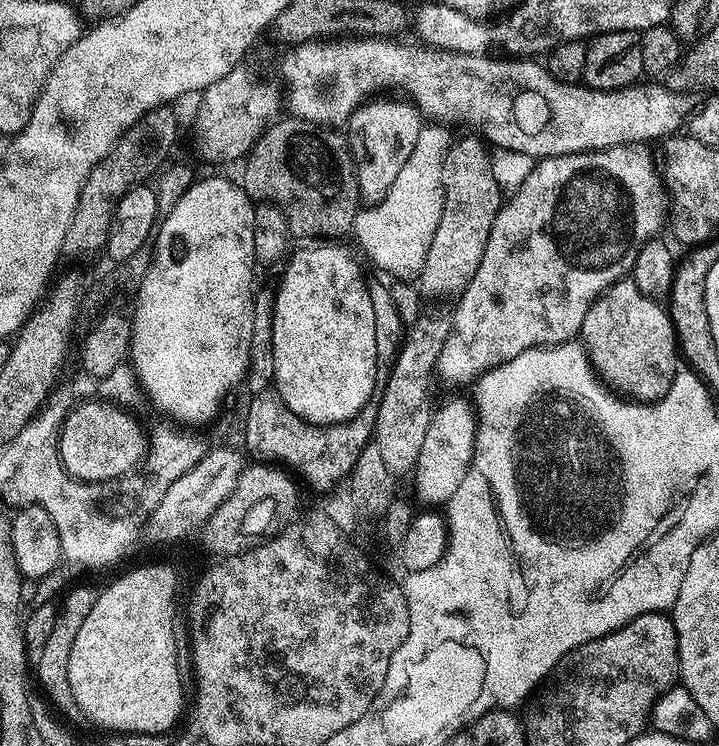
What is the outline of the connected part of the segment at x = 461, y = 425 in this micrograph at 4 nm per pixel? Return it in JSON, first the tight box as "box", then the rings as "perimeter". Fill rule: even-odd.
{"box":[414,396,477,506],"perimeter":[[[456,396],[433,411],[414,470],[416,494],[424,506],[447,505],[448,500],[454,498],[458,486],[462,486],[462,478],[466,478],[468,467],[472,465],[472,456],[476,453],[477,425],[476,409],[471,399],[463,400]]]}

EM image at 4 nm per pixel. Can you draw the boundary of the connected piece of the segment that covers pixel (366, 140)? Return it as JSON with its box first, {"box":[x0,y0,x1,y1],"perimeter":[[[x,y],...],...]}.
{"box":[346,98,422,206],"perimeter":[[[382,98],[369,99],[359,108],[355,108],[346,125],[348,147],[352,149],[352,159],[356,165],[360,198],[368,206],[380,204],[382,198],[386,198],[386,194],[390,194],[390,186],[394,186],[402,166],[406,166],[406,158],[410,158],[410,154],[414,154],[414,142],[418,142],[418,134],[422,127],[422,113],[415,104],[404,98],[400,98],[402,100],[378,99]]]}

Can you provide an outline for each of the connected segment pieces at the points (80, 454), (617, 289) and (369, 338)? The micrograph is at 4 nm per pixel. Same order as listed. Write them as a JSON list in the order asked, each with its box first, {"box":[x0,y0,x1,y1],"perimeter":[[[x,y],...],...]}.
[{"box":[59,398,144,477],"perimeter":[[[91,398],[77,403],[65,419],[61,427],[59,446],[62,460],[68,468],[78,476],[103,477],[112,476],[117,472],[123,472],[131,468],[136,460],[140,459],[143,452],[144,441],[141,440],[139,425],[141,421],[131,416],[132,412],[127,407],[121,407],[115,402],[109,402],[104,398]]]},{"box":[579,278,678,402],"perimeter":[[[630,278],[614,282],[592,301],[580,327],[579,339],[592,369],[617,393],[637,402],[651,402],[661,400],[670,390],[678,371],[676,328],[665,305],[642,294]]]},{"box":[270,242,377,424],"perimeter":[[[320,242],[317,248],[300,248],[296,253],[293,251],[287,257],[288,265],[284,268],[284,277],[280,280],[280,289],[276,292],[276,305],[270,311],[273,320],[273,354],[274,370],[276,371],[274,392],[280,400],[298,418],[302,418],[311,424],[341,424],[366,406],[366,402],[374,390],[375,384],[375,358],[377,357],[377,343],[375,342],[374,309],[371,301],[371,290],[369,281],[364,281],[364,272],[360,269],[360,264],[343,248],[340,242]]]}]

